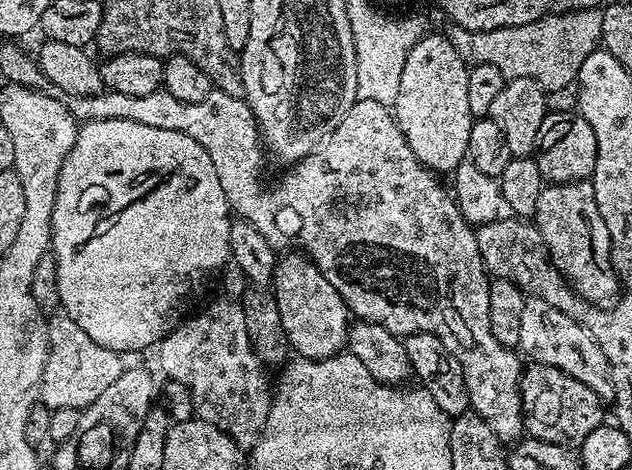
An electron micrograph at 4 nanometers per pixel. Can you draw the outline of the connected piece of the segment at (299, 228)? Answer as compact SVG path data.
M165 88L152 92L152 96L123 96L121 92L103 89L101 94L89 94L88 96L71 94L65 99L64 105L66 111L79 123L95 122L96 120L132 120L136 124L148 124L148 128L168 128L192 136L192 140L196 140L196 144L200 144L200 148L204 148L204 152L208 152L208 156L216 168L216 176L220 176L220 188L224 188L224 196L226 202L230 205L231 211L237 212L246 221L251 222L253 226L260 228L260 232L264 232L268 244L274 251L290 252L295 248L300 248L301 253L305 254L307 258L313 258L324 278L328 280L328 284L332 284L332 288L336 288L336 292L340 292L340 296L346 302L347 310L355 319L363 322L375 322L384 328L388 328L388 332L399 336L415 334L416 332L432 332L432 336L439 338L444 344L444 348L448 348L448 352L452 352L452 356L456 356L456 360L460 360L460 364L464 368L464 384L468 384L470 410L481 416L488 424L488 428L492 428L492 432L496 432L499 442L514 444L523 437L523 391L520 387L524 382L524 362L511 347L501 346L499 342L495 342L492 336L492 324L488 324L488 288L490 287L491 275L488 273L486 265L482 263L475 227L462 219L462 214L458 210L458 203L454 201L447 189L445 192L434 180L435 175L425 169L422 163L418 161L418 157L412 152L408 140L400 132L391 107L376 104L374 100L356 100L352 104L352 108L348 108L342 123L327 136L317 152L303 158L301 162L293 163L289 167L290 174L284 175L282 182L276 183L271 190L262 190L264 143L258 129L258 122L254 118L254 113L250 111L250 106L245 98L228 96L224 92L211 89L210 94L204 96L204 100L200 100L200 104L184 104L180 100L176 100L176 96L169 94Z

